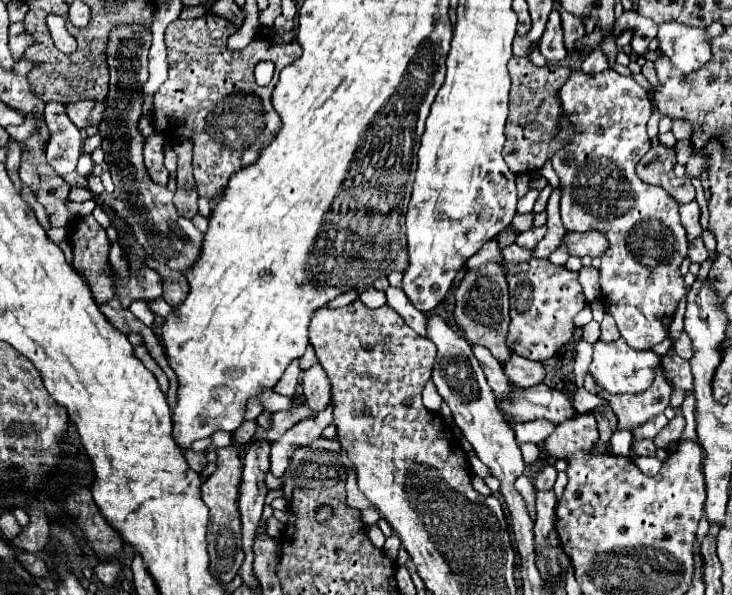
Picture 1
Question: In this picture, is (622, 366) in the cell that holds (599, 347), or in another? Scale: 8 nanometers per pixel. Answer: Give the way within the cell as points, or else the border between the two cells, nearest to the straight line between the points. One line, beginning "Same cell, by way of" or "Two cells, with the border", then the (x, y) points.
Same cell, by way of (614, 357)

